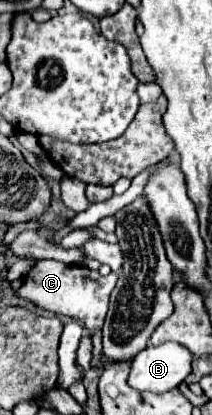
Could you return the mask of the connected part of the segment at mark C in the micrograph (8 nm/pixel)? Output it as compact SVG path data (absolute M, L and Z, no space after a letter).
M41 259L35 263L35 267L23 277L23 285L17 291L17 295L33 301L35 305L47 309L47 311L57 311L61 315L69 315L75 319L81 319L89 335L95 335L101 331L107 315L107 305L109 305L109 295L115 289L117 283L117 273L109 273L107 277L99 277L93 273L77 273L75 265L65 265L61 261L49 261Z

